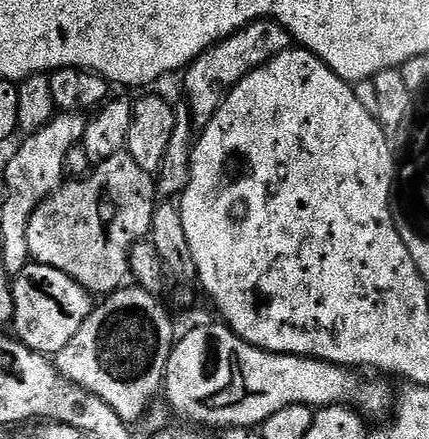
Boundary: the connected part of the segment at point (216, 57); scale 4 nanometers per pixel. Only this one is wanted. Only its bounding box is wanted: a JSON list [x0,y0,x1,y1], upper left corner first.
[185,18,292,130]

